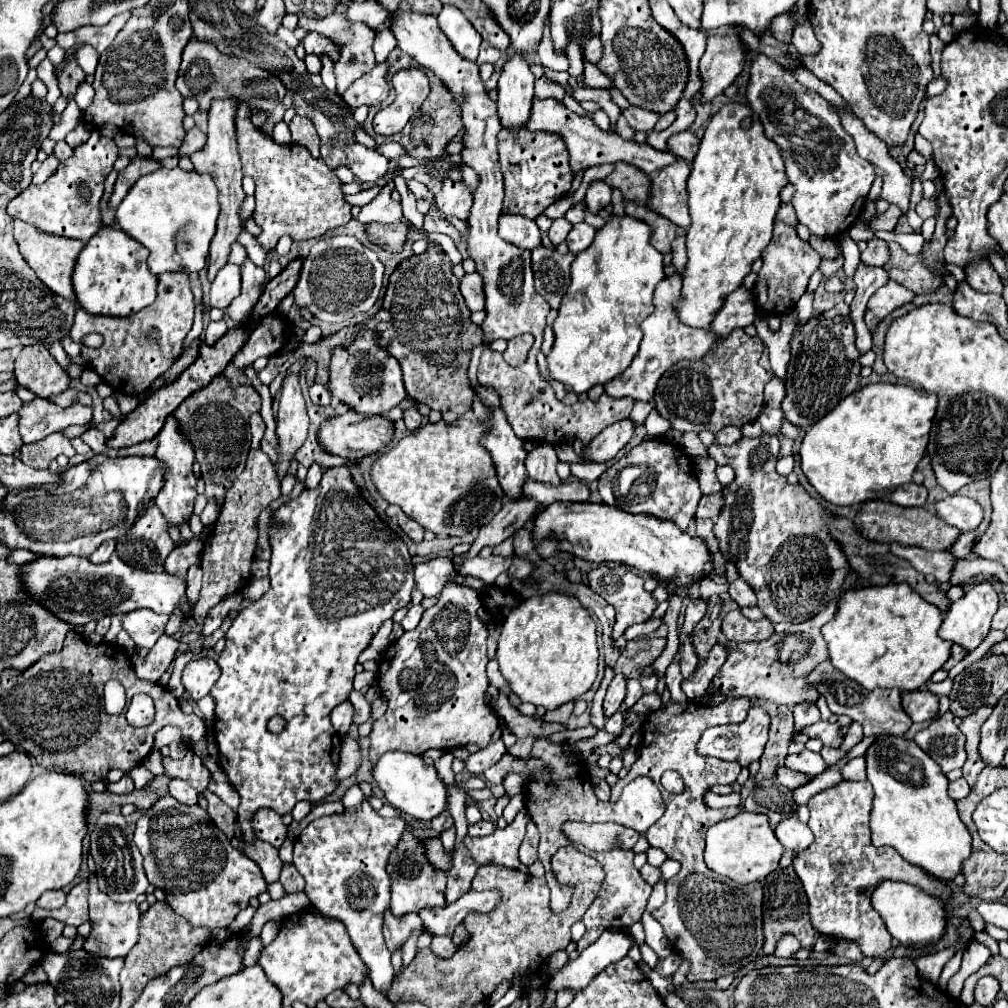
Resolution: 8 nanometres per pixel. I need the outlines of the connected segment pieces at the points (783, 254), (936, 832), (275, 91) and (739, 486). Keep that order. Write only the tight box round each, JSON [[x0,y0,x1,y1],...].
[[754,221,820,315],[864,735,972,881],[176,39,286,111],[710,435,850,625]]

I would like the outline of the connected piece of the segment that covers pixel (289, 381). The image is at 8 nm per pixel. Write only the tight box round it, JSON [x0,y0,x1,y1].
[276,373,308,479]

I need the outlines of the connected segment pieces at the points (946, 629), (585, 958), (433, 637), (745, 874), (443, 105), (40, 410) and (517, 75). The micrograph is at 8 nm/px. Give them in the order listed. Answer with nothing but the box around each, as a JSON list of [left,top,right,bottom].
[[938,581,998,651],[550,929,632,991],[368,583,498,765],[706,811,784,885],[364,71,462,157],[20,399,92,443],[498,55,534,135]]

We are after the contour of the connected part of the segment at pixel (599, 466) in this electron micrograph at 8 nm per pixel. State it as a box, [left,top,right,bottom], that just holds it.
[570,463,607,483]

